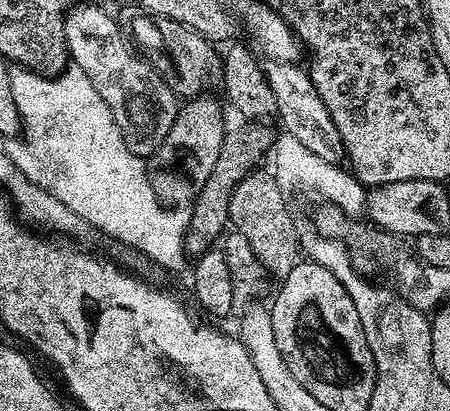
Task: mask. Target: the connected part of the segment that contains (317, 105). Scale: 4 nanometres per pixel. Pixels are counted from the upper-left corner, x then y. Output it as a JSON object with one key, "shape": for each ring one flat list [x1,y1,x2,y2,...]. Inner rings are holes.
{"shape":[[273,61,267,66,266,76,268,86,276,100,275,116,280,116,283,132,289,133,302,147,314,151,318,159,336,163,341,160,344,153,344,145,340,141,338,129,334,127,334,121,328,108,318,95,318,91,308,75,307,68,291,61],[340,157,340,158,339,158]]}

